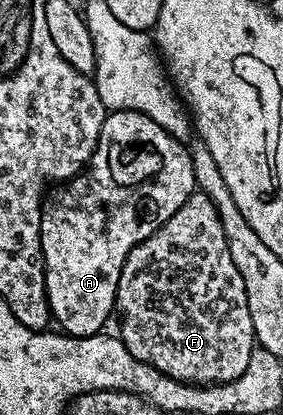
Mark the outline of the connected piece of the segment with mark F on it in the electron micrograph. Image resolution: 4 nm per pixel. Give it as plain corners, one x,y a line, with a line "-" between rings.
198,190
192,192
169,222
129,250
117,282
115,307
120,316
117,332
129,354
188,384
233,382
233,378
245,374
245,366
249,366
249,358
257,346
245,281
233,262
217,206

